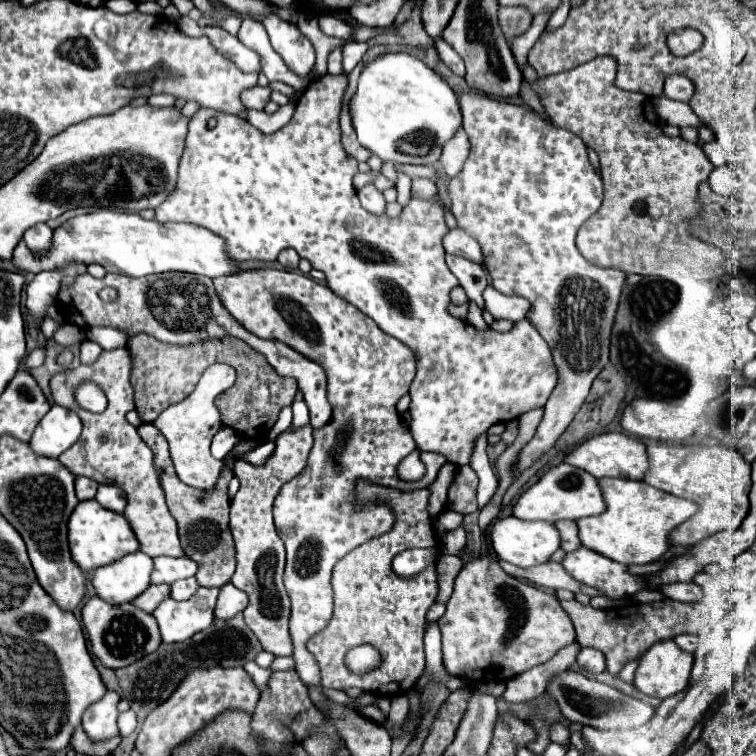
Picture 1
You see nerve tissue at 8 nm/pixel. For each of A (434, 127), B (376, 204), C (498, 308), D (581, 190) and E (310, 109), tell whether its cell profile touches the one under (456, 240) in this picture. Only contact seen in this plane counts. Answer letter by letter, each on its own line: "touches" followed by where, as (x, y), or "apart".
A: apart
B: apart
C: apart
D: touches (476, 241)
E: touches (442, 241)

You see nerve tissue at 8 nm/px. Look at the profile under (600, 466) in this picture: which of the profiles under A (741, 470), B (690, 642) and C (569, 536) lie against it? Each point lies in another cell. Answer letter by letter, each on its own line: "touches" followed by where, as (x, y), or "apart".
A: touches (648, 463)
B: apart
C: apart

